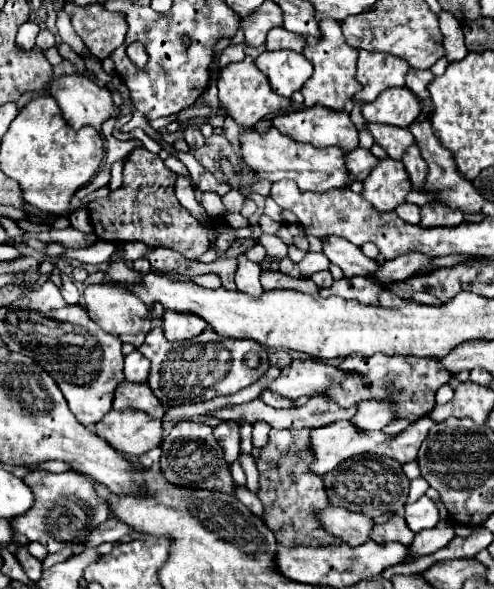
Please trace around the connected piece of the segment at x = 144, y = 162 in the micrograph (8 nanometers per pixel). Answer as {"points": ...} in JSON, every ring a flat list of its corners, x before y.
{"points":[[144,147,132,149,124,161,122,174,120,189,112,191,106,199,98,199,88,205,98,239,112,243,140,241,150,247,168,247,182,253,186,259,198,259,210,249,208,231,202,229,188,209,178,203,174,195,176,175,158,155,146,151]]}

